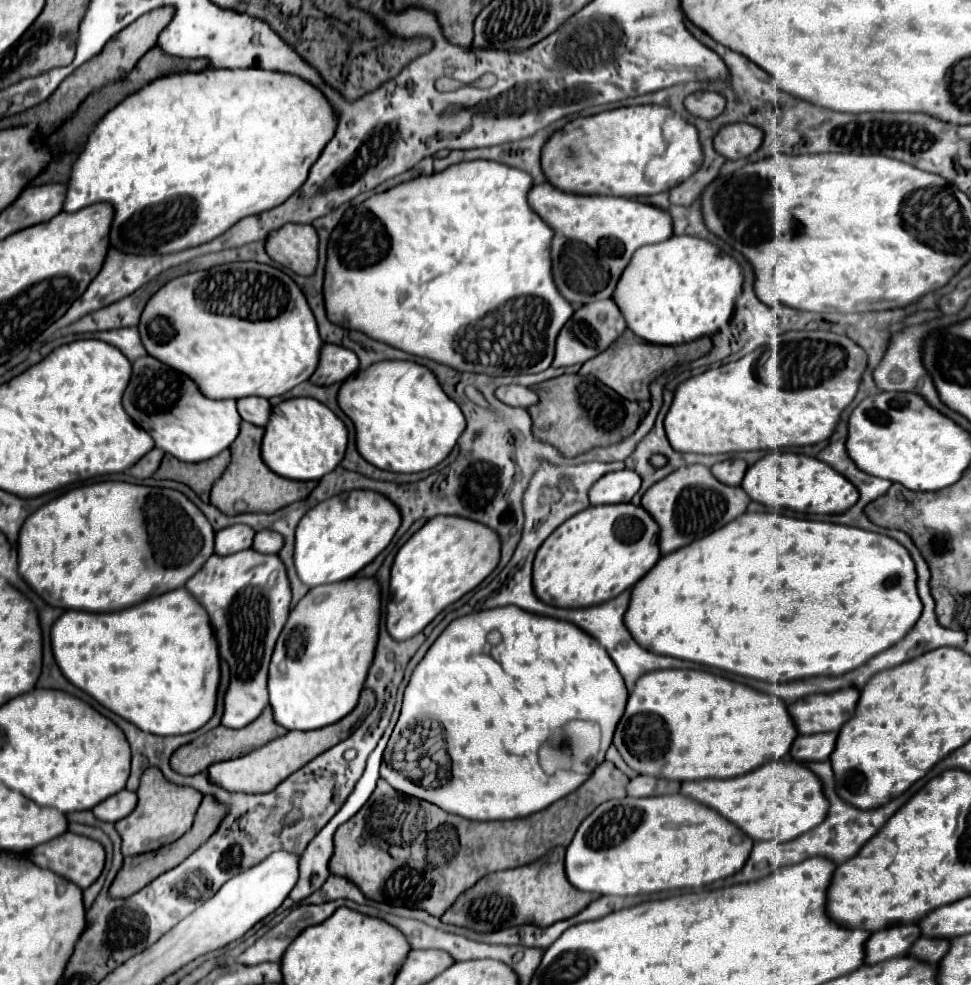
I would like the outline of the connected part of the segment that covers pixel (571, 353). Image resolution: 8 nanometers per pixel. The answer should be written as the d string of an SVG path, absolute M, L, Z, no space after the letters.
M612 299L594 301L592 305L582 305L566 321L566 325L562 327L562 331L556 339L556 357L554 357L552 367L568 367L568 365L576 365L576 363L580 363L580 365L586 363L588 359L592 359L592 357L600 355L604 349L608 349L608 345L612 341L616 341L624 329L626 329L626 321L620 315L620 309L616 307L616 303Z

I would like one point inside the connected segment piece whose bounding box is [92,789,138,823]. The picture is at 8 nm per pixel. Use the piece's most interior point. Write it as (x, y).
(116, 807)

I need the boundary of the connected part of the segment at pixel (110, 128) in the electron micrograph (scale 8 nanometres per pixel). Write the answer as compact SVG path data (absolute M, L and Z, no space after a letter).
M204 69L200 73L168 75L168 77L162 77L160 81L152 81L152 85L146 85L144 89L126 97L120 105L108 111L106 117L96 125L96 129L88 137L84 151L80 153L78 161L72 167L64 211L78 211L82 207L102 203L102 201L112 203L116 209L116 215L114 215L114 223L110 231L110 243L112 247L124 253L136 253L136 255L162 253L164 255L164 253L198 247L202 243L216 239L220 233L228 231L240 219L258 215L266 209L272 209L284 203L296 189L300 189L300 185L304 185L310 167L316 163L316 159L324 151L324 145L334 137L334 131L336 131L336 113L332 105L328 103L328 99L322 95L318 87L312 87L302 77L276 73L276 71L264 71L264 69Z

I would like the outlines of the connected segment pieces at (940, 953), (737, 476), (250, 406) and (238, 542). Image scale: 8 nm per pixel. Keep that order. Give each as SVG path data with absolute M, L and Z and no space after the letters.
M920 937L912 949L910 955L918 957L920 961L928 961L928 963L938 963L950 949L950 941L940 941L940 939L932 939L932 937Z
M726 459L722 463L712 465L714 477L718 481L722 481L724 485L740 485L746 469L748 469L748 465L742 459Z
M244 397L238 401L238 413L244 421L264 427L270 419L270 403L264 397Z
M230 525L228 529L222 529L216 533L216 547L214 551L218 555L232 555L244 549L252 547L256 531L248 525Z

